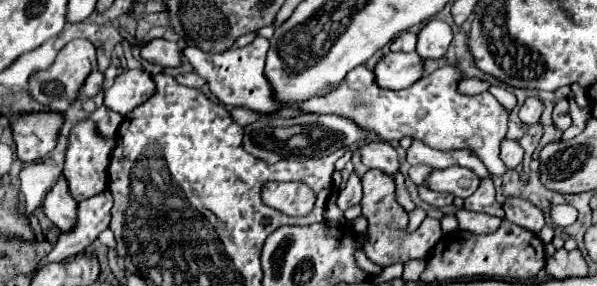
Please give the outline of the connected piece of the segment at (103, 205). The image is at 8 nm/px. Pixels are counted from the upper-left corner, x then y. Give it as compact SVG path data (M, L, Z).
M104 189L96 197L80 201L78 205L78 221L76 229L70 233L62 233L54 249L40 261L40 267L46 263L58 263L72 255L82 253L100 231L104 231L110 223L110 209L112 209L112 193Z

